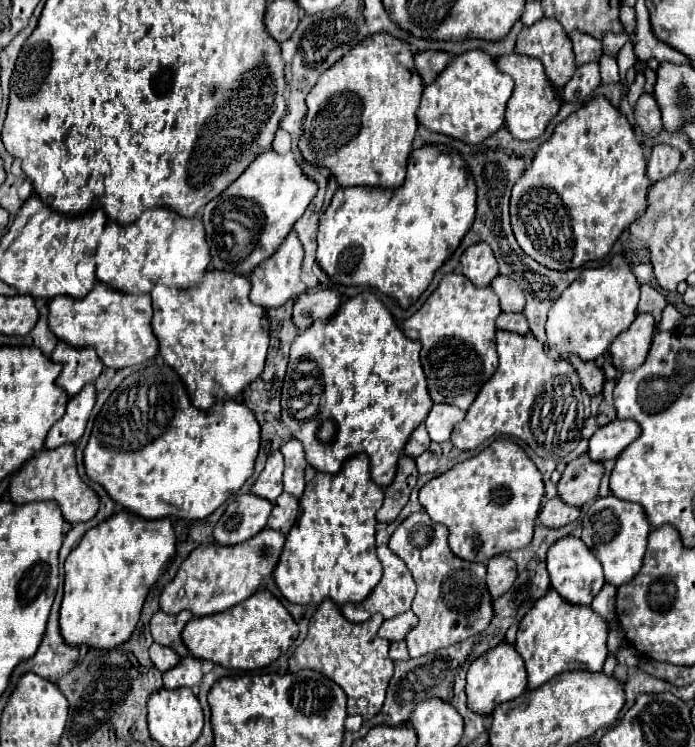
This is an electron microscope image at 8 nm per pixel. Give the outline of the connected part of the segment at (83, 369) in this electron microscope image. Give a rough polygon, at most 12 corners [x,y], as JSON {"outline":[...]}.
{"outline":[[58,342],[50,358],[62,364],[58,384],[68,396],[104,368],[92,346]]}

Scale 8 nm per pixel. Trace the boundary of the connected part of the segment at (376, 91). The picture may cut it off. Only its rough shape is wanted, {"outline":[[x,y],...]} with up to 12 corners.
{"outline":[[378,32],[306,96],[300,150],[338,186],[398,188],[424,80]]}

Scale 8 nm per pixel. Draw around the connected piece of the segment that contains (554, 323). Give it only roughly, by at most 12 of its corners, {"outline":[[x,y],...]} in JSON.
{"outline":[[622,256],[586,268],[548,312],[550,350],[594,360],[636,318]]}

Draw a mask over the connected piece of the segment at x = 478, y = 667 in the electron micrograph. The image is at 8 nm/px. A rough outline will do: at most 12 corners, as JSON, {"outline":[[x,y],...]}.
{"outline":[[508,642],[468,668],[468,706],[478,714],[526,690],[522,656]]}

